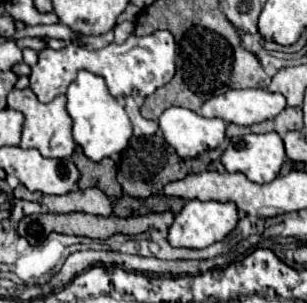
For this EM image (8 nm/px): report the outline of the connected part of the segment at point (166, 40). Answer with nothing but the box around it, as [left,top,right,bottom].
[30,31,176,103]

